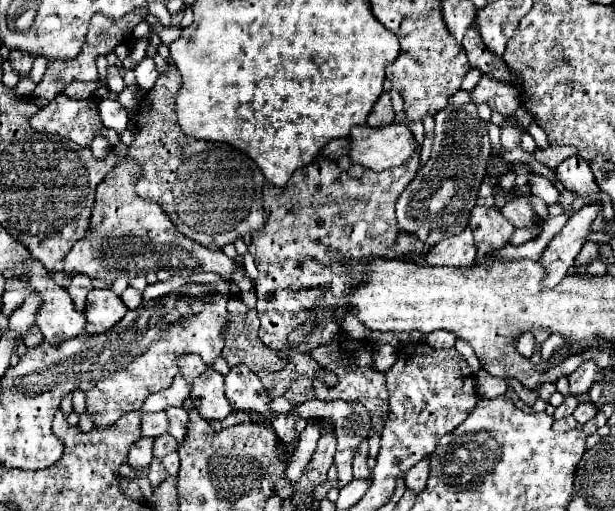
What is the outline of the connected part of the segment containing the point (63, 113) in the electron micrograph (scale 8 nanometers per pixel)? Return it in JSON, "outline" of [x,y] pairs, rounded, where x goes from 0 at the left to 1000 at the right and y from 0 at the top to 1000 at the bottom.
{"outline":[[[93,186],[50,233],[50,249],[57,256],[96,260],[132,288],[145,288],[158,260],[171,264],[158,221],[161,213],[154,194],[122,198],[109,186]]]}

